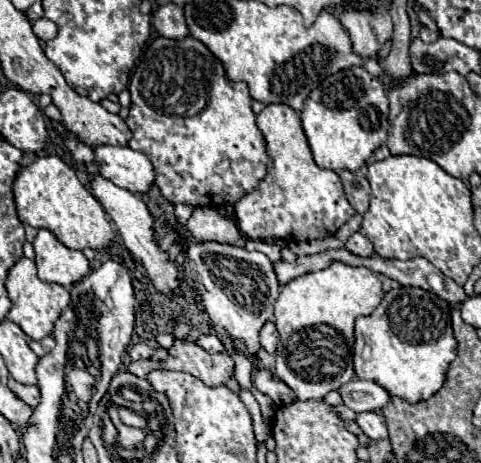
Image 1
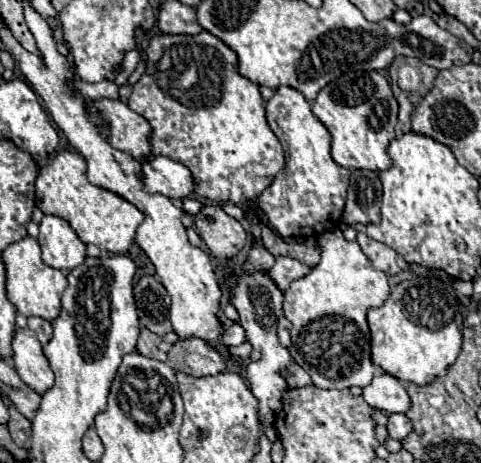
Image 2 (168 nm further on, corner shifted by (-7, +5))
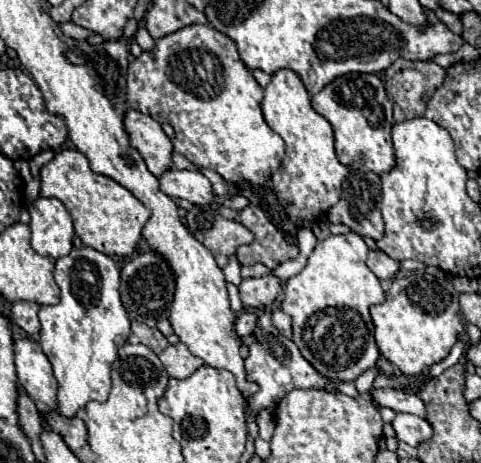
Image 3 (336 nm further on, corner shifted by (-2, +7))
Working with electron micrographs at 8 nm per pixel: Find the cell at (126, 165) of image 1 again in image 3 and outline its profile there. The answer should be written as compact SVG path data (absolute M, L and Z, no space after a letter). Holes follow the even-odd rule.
M169 169L161 177L161 191L169 197L187 199L193 205L213 205L215 193L209 179L197 171Z

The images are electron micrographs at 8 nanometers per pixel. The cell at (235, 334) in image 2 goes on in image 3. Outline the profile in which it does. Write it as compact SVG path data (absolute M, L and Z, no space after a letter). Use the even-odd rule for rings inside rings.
M245 313L245 315L241 315L241 317L237 319L237 323L235 323L237 335L239 335L239 337L251 335L251 333L255 331L255 323L257 323L257 315L255 315L255 313Z

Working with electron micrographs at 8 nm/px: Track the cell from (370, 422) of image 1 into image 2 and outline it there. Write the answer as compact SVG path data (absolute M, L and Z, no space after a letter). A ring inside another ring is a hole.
M392 413L392 415L388 415L386 429L388 429L388 435L392 439L402 441L412 431L412 423L410 423L410 419L404 413Z

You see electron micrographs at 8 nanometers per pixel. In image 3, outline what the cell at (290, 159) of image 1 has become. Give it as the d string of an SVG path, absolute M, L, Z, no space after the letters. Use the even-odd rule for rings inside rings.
M279 69L271 75L261 107L267 125L287 145L285 159L273 175L273 191L283 203L291 223L301 219L315 223L339 201L341 183L349 173L349 169L341 165L335 155L333 127L311 107L311 95L307 93L301 77L291 69Z

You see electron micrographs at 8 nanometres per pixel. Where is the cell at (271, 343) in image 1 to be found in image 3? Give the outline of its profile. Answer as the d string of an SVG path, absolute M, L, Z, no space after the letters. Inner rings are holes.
M275 309L271 313L271 321L285 337L291 337L291 317L287 313L283 313L281 309Z

